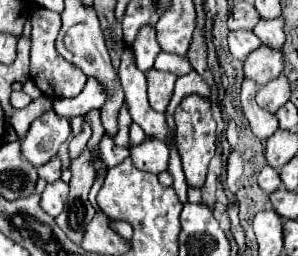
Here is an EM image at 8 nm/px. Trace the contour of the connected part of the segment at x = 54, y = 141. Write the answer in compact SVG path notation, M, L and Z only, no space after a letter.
M52 109L40 115L32 125L28 135L22 139L20 153L34 167L48 163L58 147L70 137L70 123L64 117L58 117Z

